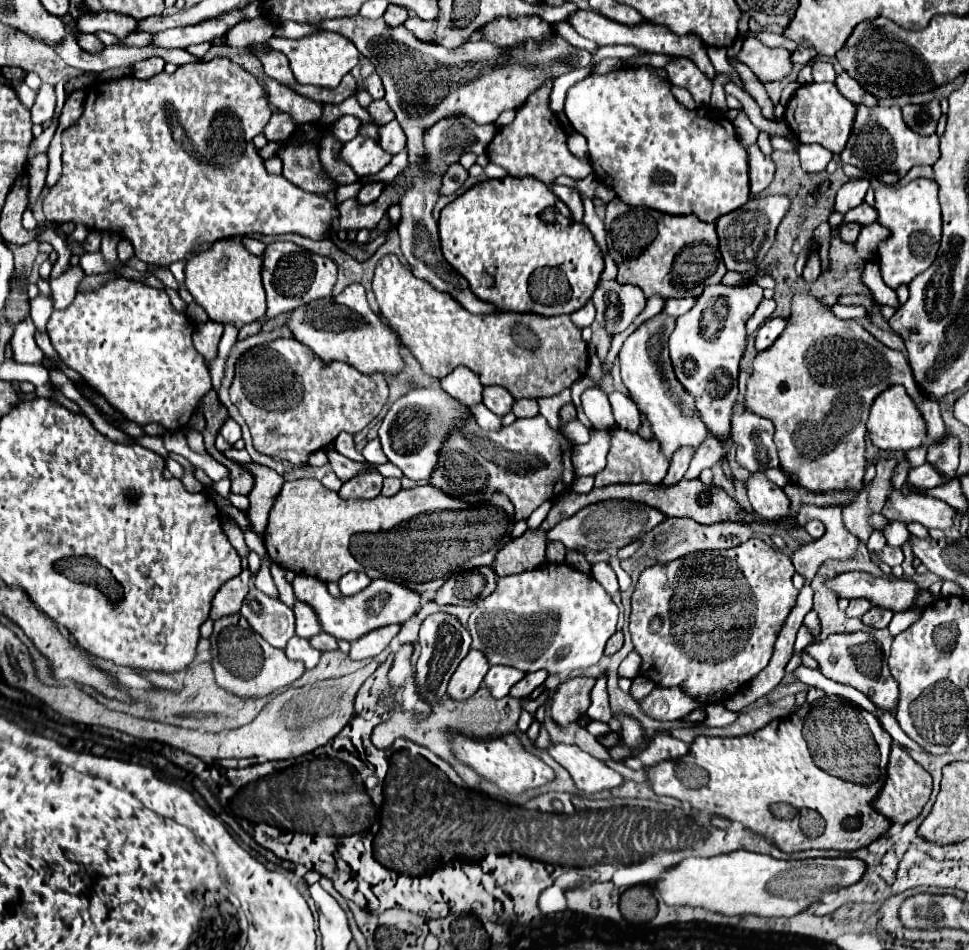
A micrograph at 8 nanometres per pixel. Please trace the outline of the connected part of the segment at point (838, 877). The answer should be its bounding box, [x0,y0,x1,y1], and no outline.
[657,850,867,916]

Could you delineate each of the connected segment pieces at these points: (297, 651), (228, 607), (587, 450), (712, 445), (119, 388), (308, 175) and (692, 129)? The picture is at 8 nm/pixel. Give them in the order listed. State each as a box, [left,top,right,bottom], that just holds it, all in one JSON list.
[[285,636,321,668],[211,568,251,620],[571,428,613,476],[685,434,731,478],[47,278,211,430],[277,144,337,194],[565,66,749,222]]

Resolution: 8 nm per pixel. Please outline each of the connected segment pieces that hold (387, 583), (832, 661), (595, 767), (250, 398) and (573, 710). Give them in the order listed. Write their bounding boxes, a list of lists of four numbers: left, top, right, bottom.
[[293,576,421,642],[805,632,897,710],[549,744,623,796],[229,338,389,464],[551,678,595,726]]

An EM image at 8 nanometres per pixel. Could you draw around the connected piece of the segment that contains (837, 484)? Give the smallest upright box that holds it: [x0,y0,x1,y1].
[745,294,945,508]

